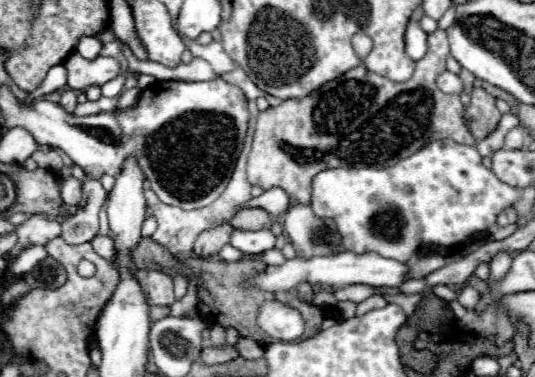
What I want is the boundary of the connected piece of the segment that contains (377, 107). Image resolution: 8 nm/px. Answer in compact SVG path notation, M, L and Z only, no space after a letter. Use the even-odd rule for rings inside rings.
M437 29L429 35L429 51L423 59L417 61L415 73L405 83L389 81L377 73L367 71L365 67L355 67L341 77L325 83L315 93L303 97L301 101L283 101L277 107L269 107L257 115L253 147L247 159L247 179L251 185L263 189L279 187L297 203L309 203L311 199L311 179L331 167L389 167L399 159L413 155L429 141L435 139L453 139L463 145L475 145L475 137L467 131L463 123L463 103L459 95L447 95L439 91L435 79L445 71L445 61L449 55L447 33Z

